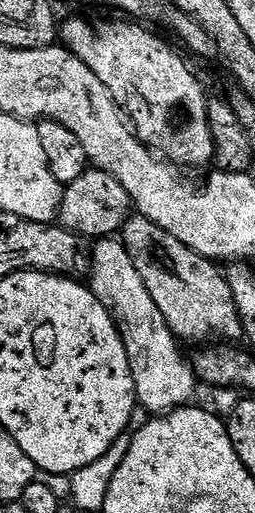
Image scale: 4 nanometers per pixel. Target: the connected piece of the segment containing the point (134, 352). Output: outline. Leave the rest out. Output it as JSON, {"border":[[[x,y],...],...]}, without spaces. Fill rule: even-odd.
{"border":[[[116,237],[98,238],[93,246],[93,295],[107,308],[117,323],[117,331],[129,357],[133,383],[137,389],[140,409],[150,410],[153,416],[169,413],[194,401],[193,393],[199,387],[199,379],[190,363],[181,355],[179,339],[169,331],[163,312],[151,300],[147,284],[135,272],[127,248]]]}

